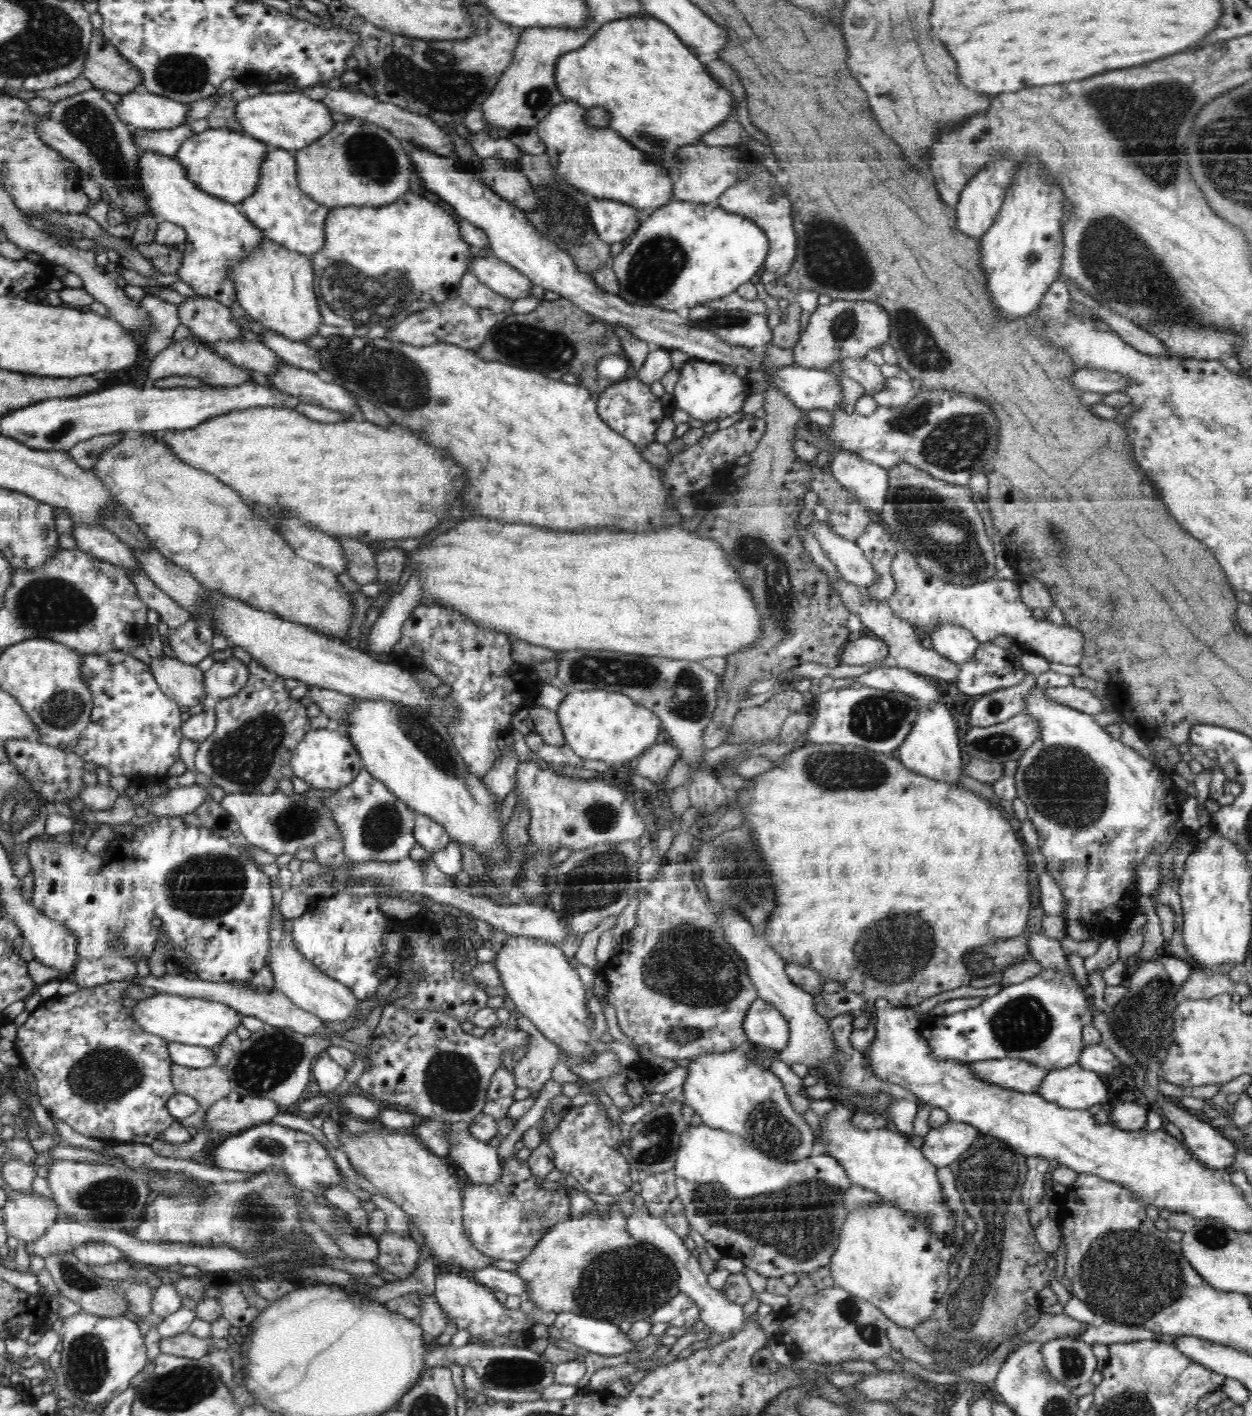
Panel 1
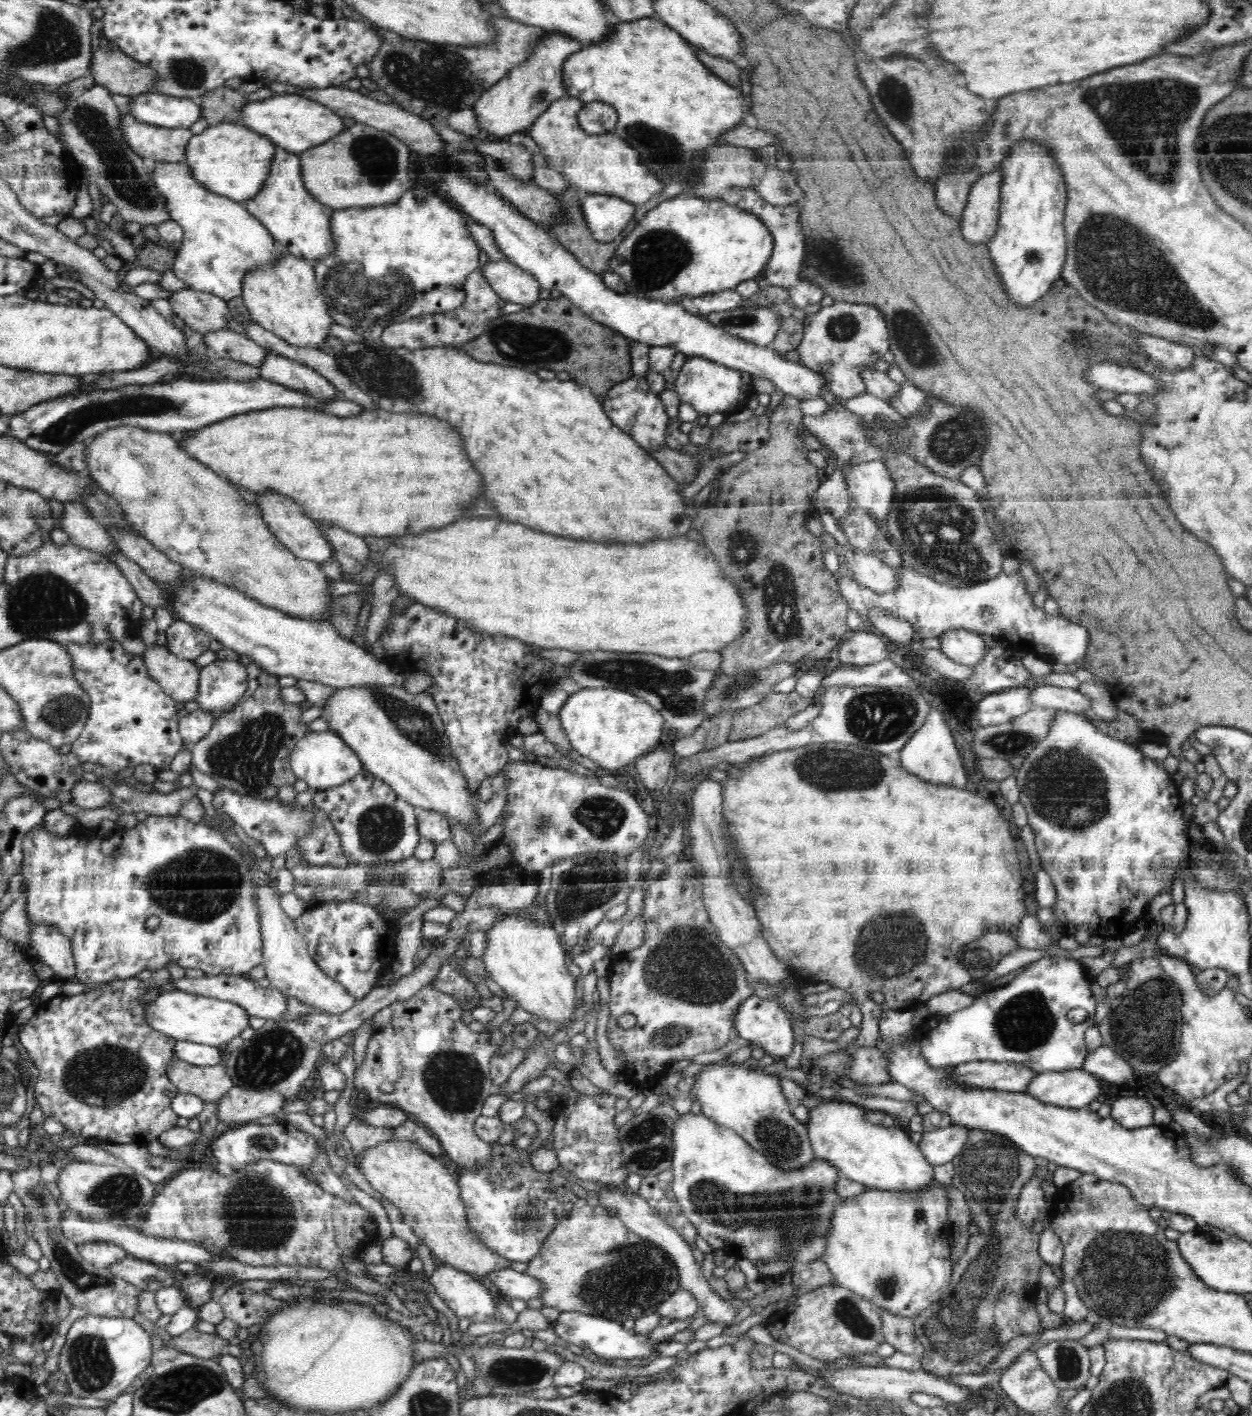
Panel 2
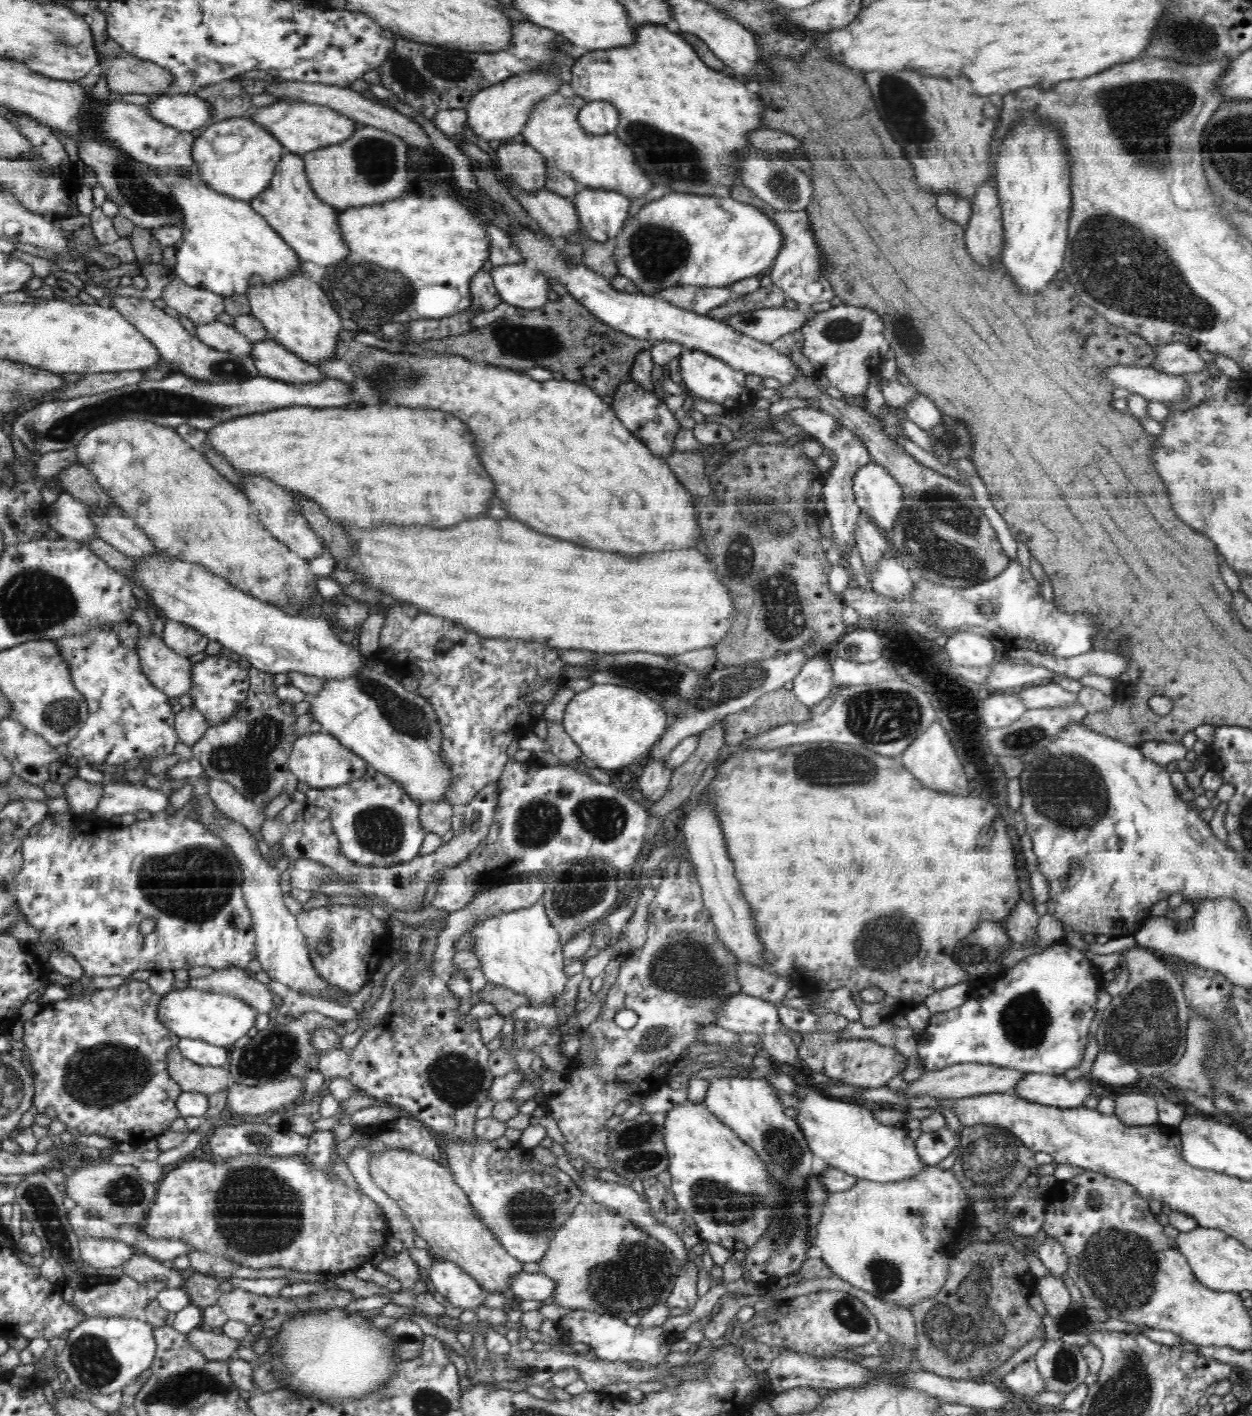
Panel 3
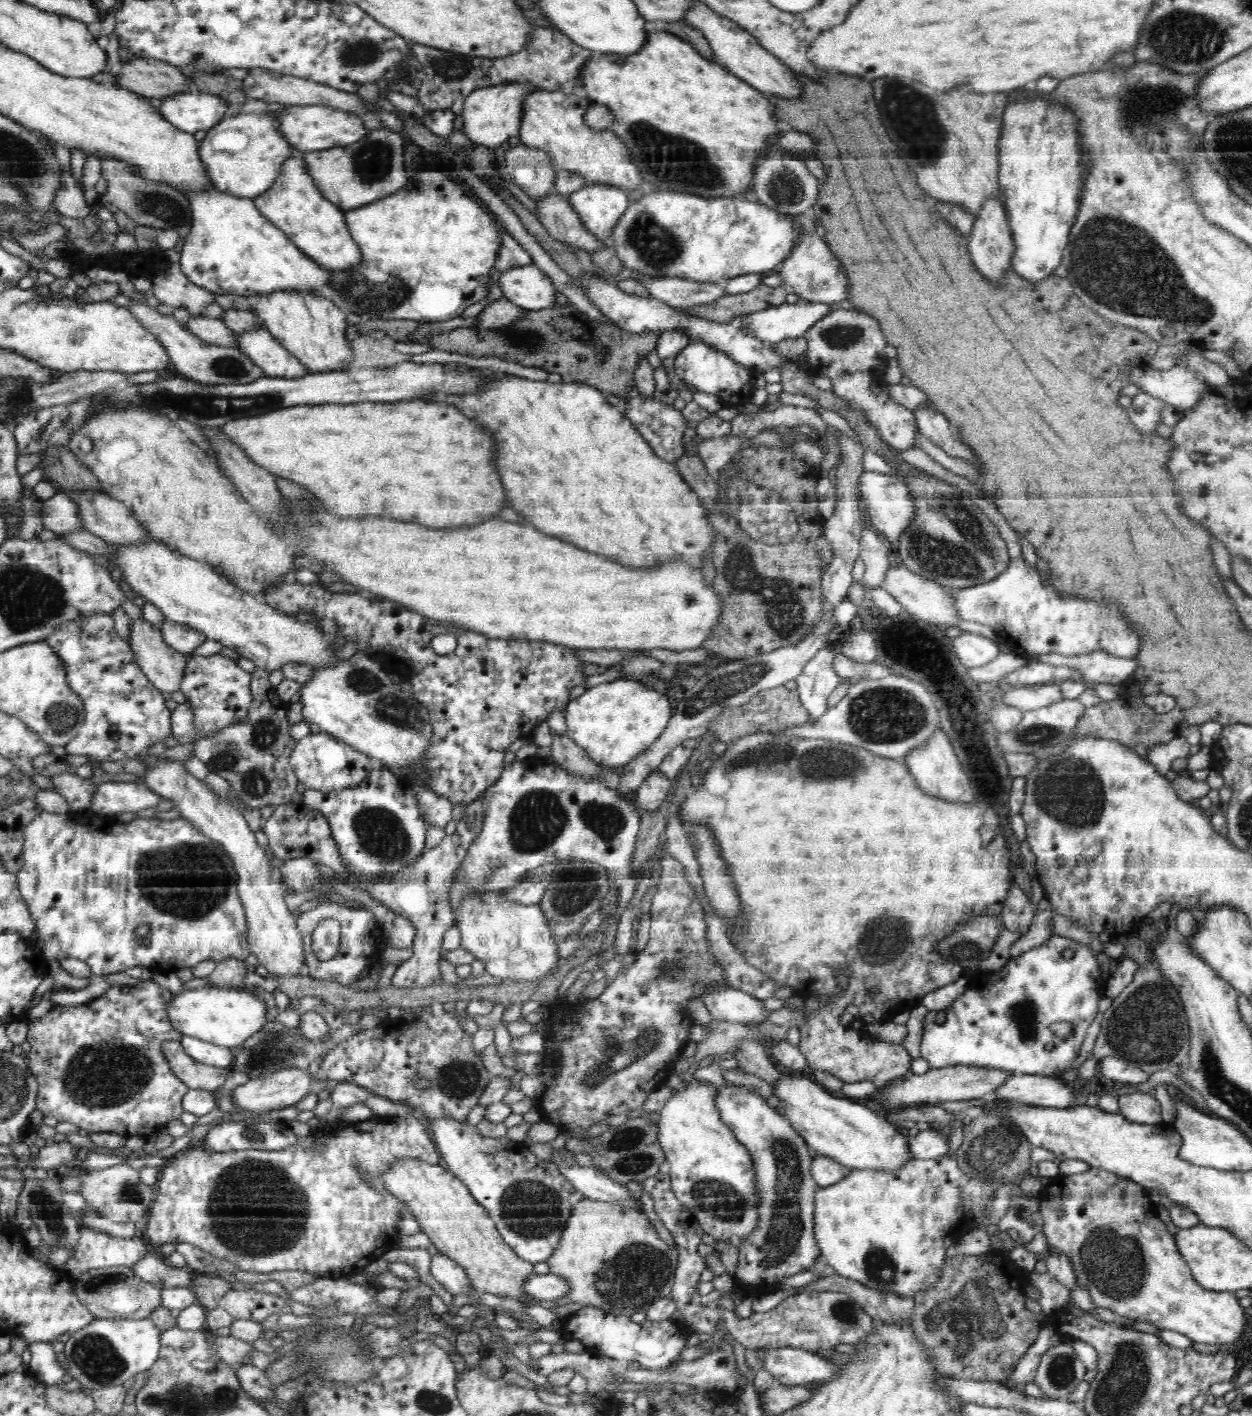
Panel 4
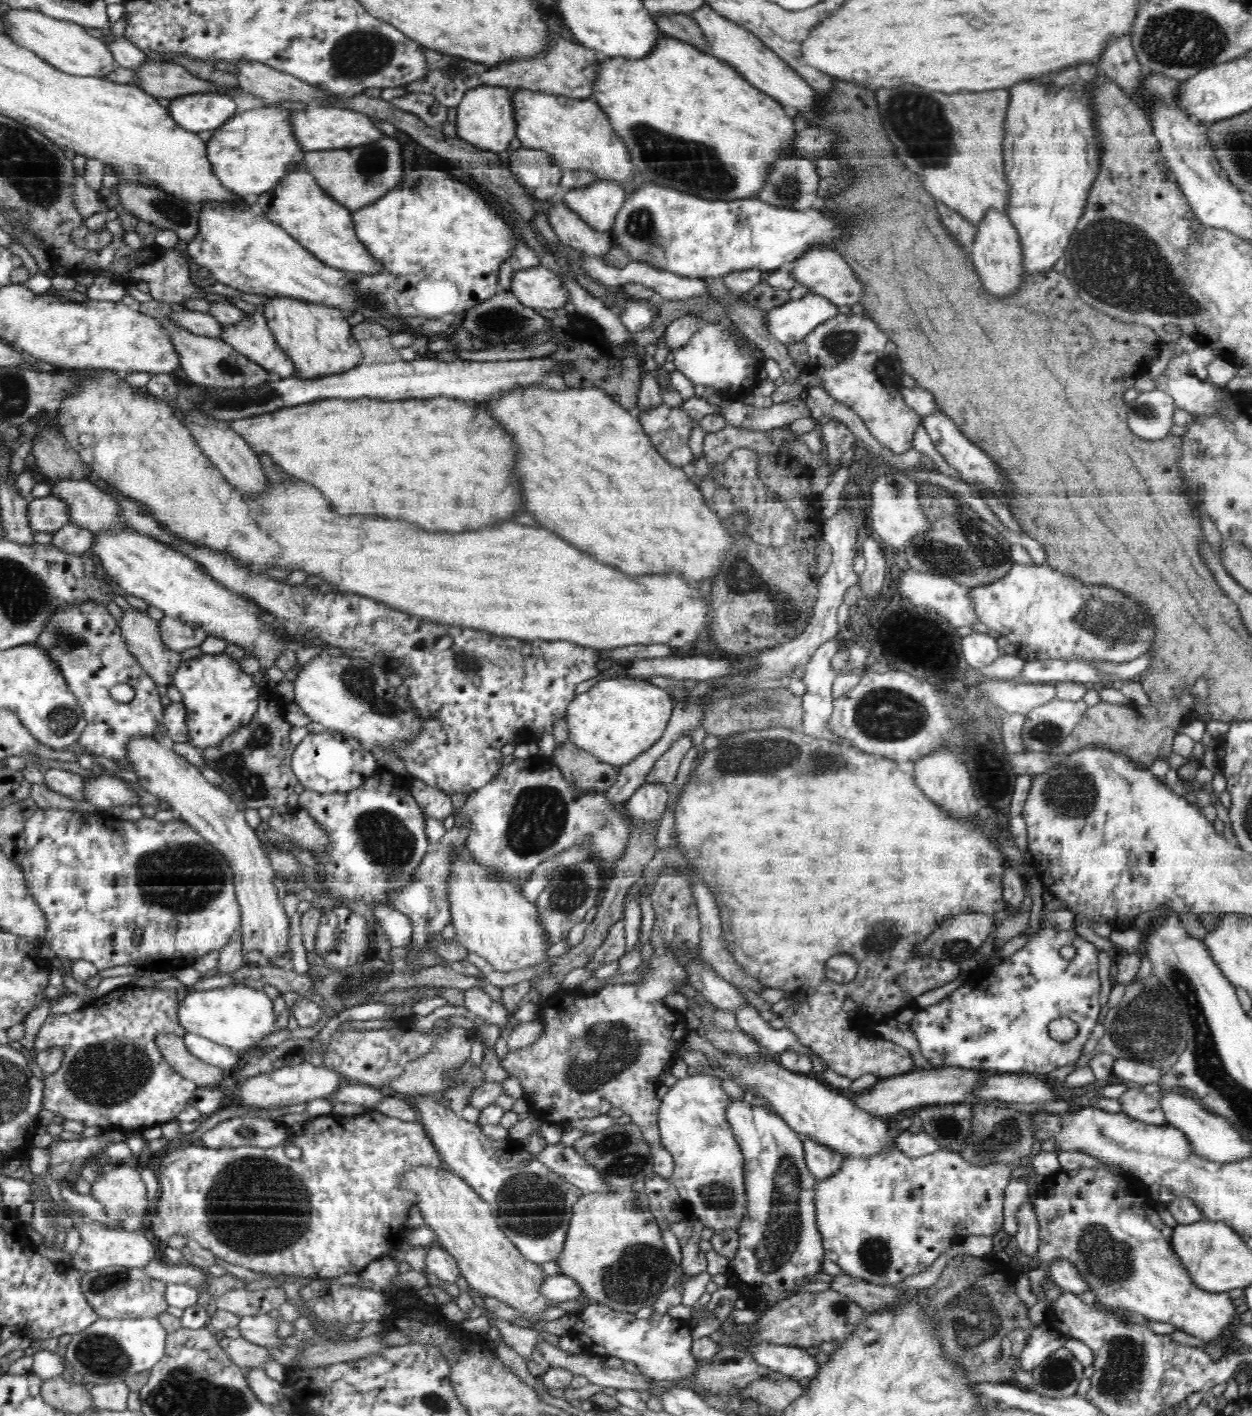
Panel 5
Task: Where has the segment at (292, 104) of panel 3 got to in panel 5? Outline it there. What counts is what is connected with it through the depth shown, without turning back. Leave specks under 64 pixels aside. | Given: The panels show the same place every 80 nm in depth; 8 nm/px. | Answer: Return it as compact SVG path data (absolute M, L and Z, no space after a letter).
M319 104L320 108L308 108L298 112L298 116L292 116L292 120L298 120L294 124L294 135L305 152L354 148L358 145L372 144L382 140L382 132L374 128L370 116L347 108L332 105Z

